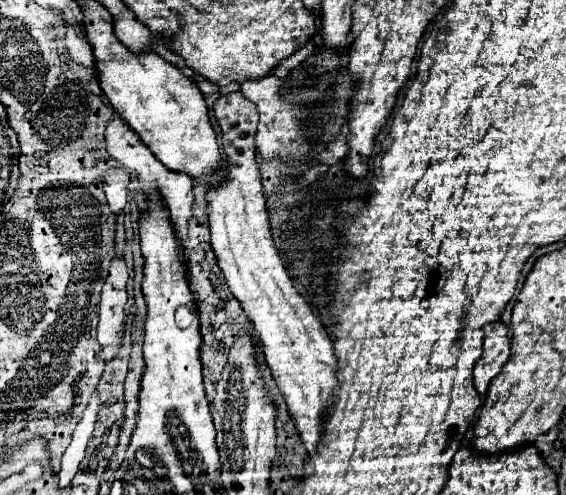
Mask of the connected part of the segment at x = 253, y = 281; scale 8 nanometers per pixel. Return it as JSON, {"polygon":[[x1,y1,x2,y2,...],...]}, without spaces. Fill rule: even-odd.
{"polygon":[[232,92,228,96,220,96,214,104,214,118,218,120,220,132,222,132,222,148,226,152,228,160,228,172,222,180,216,182,216,186,210,186,206,190,206,202,208,202,208,220,210,220,210,244,216,254,218,266,224,274,224,280,232,292,234,298,238,298,244,314,252,322,260,346,266,358,266,364,286,400,288,412,296,424,296,430,306,446,308,452,316,450,316,444,322,436,322,420,320,414,328,404,328,398,338,384,336,380,336,356,332,350,332,340,318,320,318,316,312,312,310,304,304,300,304,296,294,288,292,278,286,272,286,266,272,242,270,234,270,222,268,222,268,212,266,212,266,198,262,194,262,180,258,172,258,162,256,162,256,126,258,126,258,114,256,106,240,92]]}

